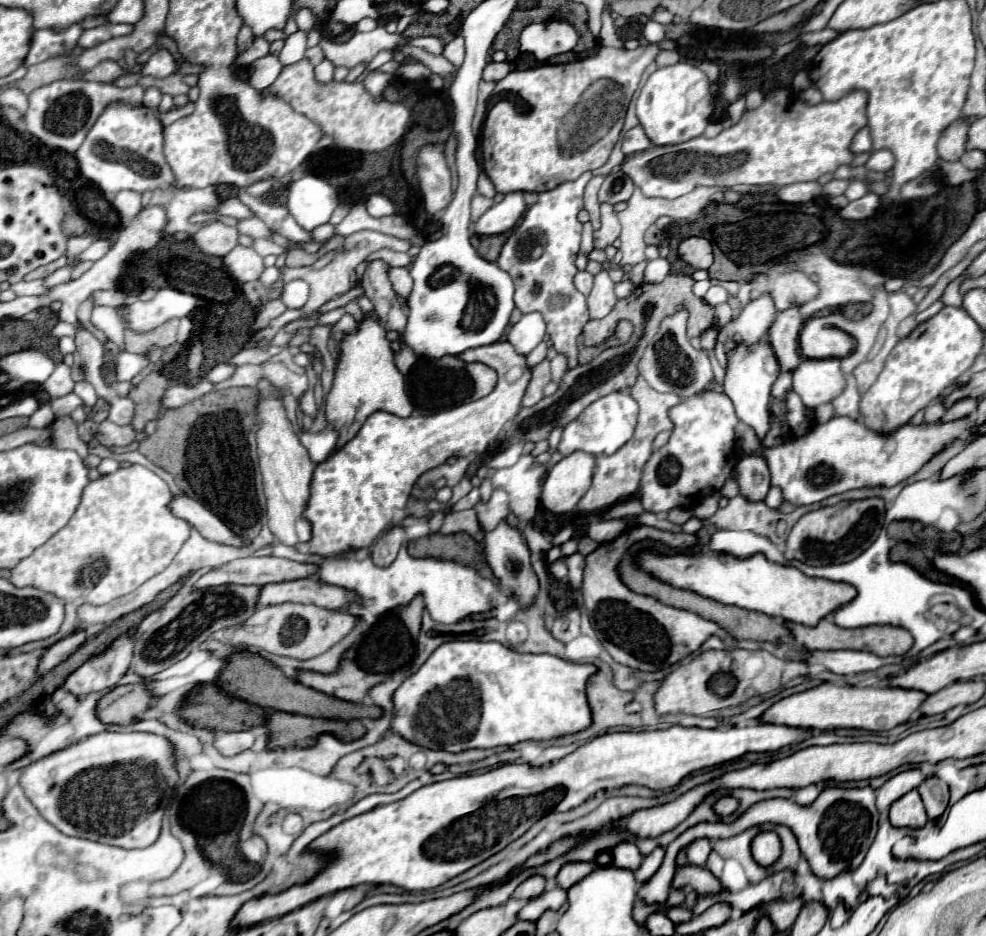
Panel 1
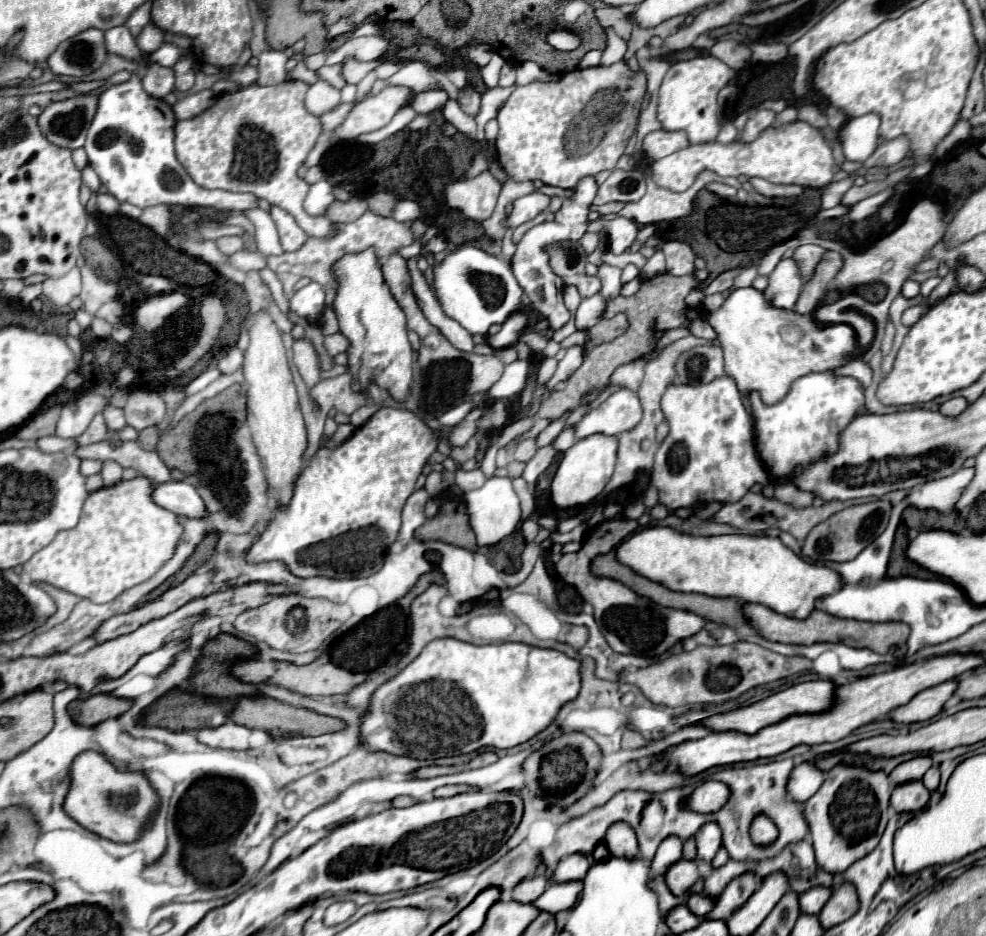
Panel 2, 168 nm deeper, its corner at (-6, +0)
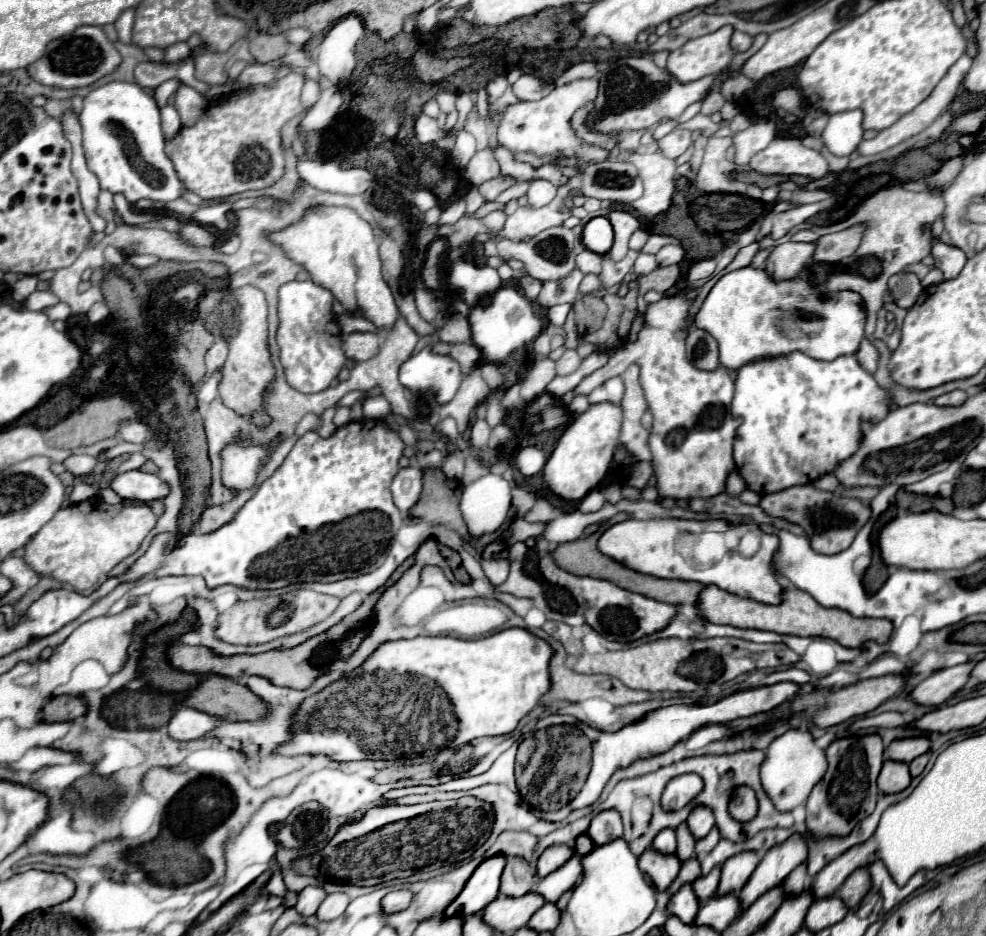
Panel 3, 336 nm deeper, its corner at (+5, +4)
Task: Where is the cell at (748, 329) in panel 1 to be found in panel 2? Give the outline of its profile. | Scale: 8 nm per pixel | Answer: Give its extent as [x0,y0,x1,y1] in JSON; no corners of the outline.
[765,258,803,310]

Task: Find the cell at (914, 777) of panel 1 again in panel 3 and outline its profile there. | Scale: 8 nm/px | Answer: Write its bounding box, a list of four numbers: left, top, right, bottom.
[884,736,930,762]

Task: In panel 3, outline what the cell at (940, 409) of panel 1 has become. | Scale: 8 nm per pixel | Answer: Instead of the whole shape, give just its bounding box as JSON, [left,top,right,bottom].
[934,390,968,406]

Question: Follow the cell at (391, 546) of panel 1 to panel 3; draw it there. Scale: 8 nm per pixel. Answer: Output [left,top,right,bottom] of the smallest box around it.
[392,466,422,514]

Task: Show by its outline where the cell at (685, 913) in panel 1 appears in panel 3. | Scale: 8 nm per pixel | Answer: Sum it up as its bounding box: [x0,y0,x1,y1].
[692,866,720,902]

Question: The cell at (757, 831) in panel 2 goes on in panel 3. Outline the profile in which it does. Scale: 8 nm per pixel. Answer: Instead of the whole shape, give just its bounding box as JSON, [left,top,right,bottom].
[730,786,758,822]

